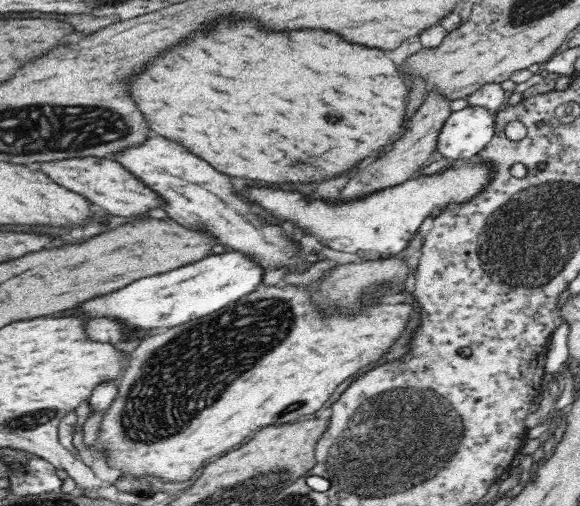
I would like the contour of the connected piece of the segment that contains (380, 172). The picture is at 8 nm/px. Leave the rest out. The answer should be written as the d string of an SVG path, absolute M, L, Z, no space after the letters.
M431 90L425 96L425 103L413 115L413 119L409 123L409 131L393 145L393 149L389 153L385 153L381 159L377 159L375 163L367 165L365 169L359 169L355 173L355 177L345 185L345 189L341 191L339 199L347 201L347 199L355 199L355 197L365 197L365 195L381 191L381 189L397 187L397 185L401 185L401 183L413 178L413 175L423 167L423 163L437 149L439 131L441 131L445 119L452 113L449 103L450 101L443 94L439 94L437 90Z

